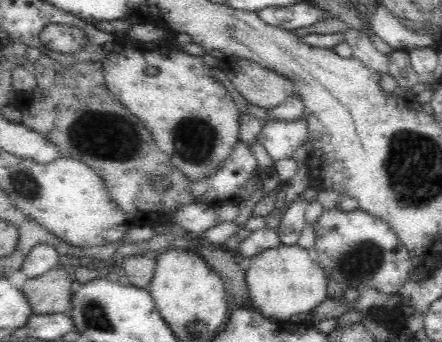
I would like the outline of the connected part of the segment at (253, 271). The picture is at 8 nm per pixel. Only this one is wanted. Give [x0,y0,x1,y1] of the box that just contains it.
[245,245,328,320]

